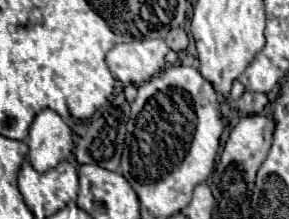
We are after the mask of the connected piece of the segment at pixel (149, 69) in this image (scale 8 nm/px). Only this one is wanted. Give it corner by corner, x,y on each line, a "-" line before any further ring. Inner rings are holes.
134,39
128,43
120,43
116,47
112,47
106,55
106,65
108,69
122,81
122,83
134,83
140,85
148,79
152,79
156,73
160,73
164,69
164,55
168,53
168,45
164,43
164,39

